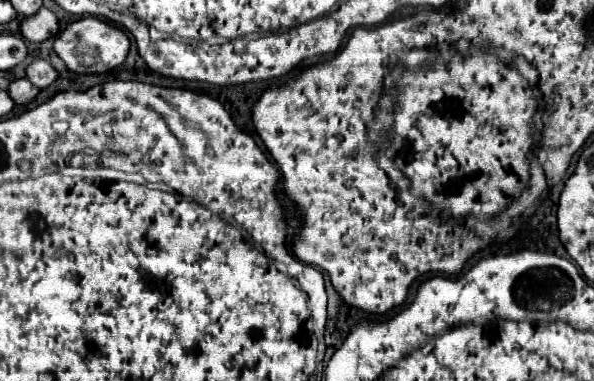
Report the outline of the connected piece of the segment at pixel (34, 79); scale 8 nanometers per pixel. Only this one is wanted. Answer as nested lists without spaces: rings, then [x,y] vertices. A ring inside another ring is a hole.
[[[41,59],[33,61],[31,65],[27,65],[25,73],[27,73],[27,79],[29,79],[35,87],[39,87],[39,89],[49,87],[49,85],[57,79],[57,71],[51,67],[51,63],[41,61]]]

